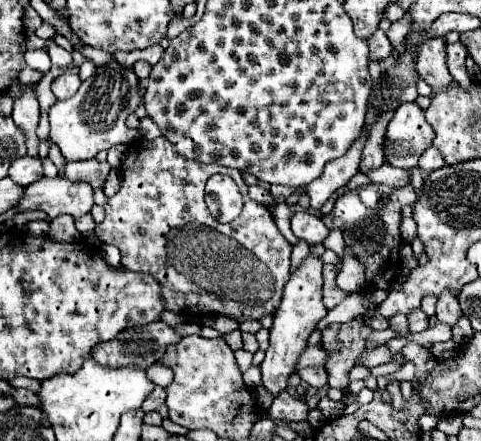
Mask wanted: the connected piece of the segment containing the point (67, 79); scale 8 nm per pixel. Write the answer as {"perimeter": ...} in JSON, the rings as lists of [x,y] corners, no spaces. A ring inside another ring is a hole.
{"perimeter":[[[63,73],[51,83],[51,91],[57,99],[67,99],[77,93],[79,85],[81,85],[81,79],[77,73]]]}

